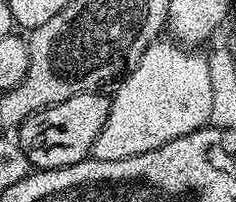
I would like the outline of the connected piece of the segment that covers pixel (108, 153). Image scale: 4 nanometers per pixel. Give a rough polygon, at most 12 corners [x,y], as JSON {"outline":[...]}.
{"outline":[[151,41],[112,93],[92,159],[206,127],[209,57]]}

